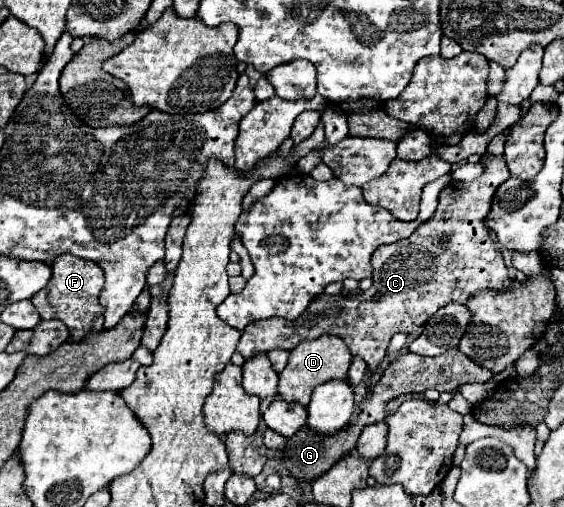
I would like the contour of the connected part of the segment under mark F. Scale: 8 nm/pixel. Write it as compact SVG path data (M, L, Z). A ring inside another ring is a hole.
M61 255L51 265L53 277L49 285L33 295L33 305L37 307L41 319L59 319L67 325L71 339L81 341L89 331L103 329L103 305L99 303L99 293L105 283L105 275L97 263L85 261L75 255Z

